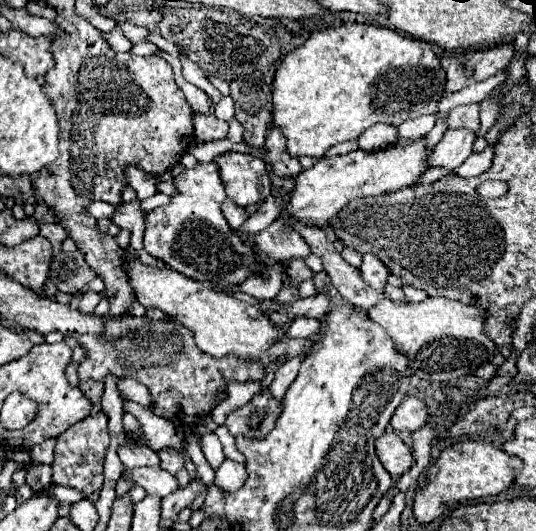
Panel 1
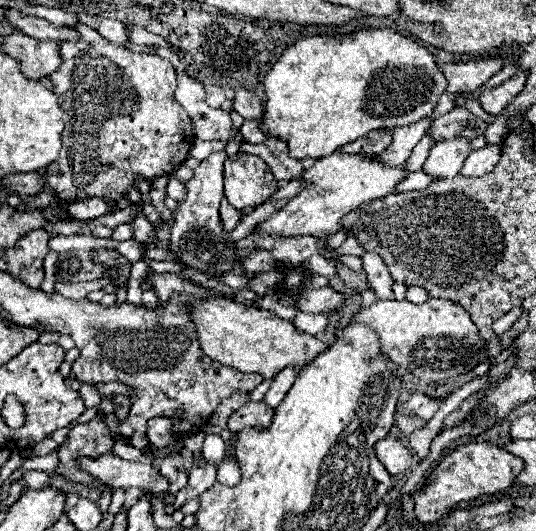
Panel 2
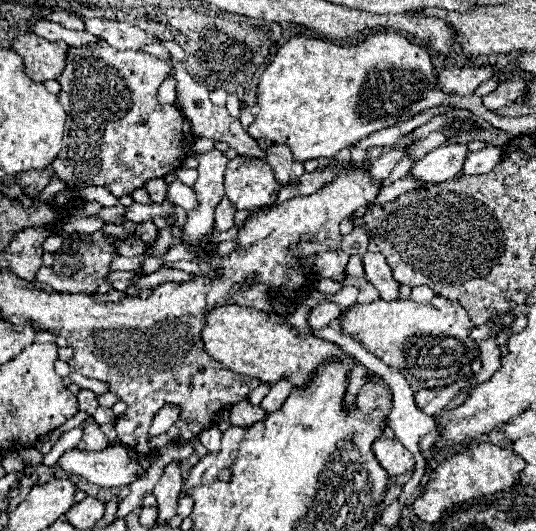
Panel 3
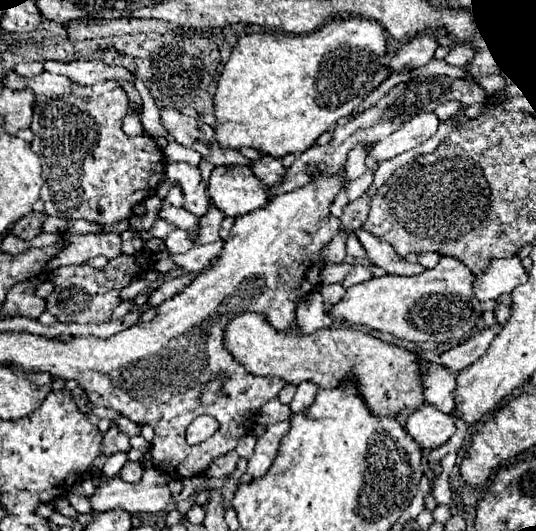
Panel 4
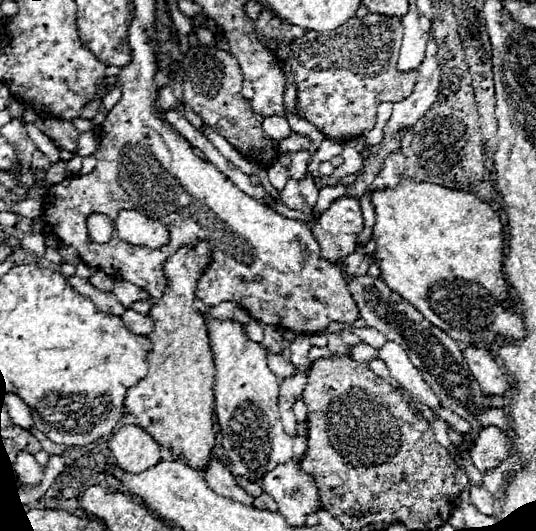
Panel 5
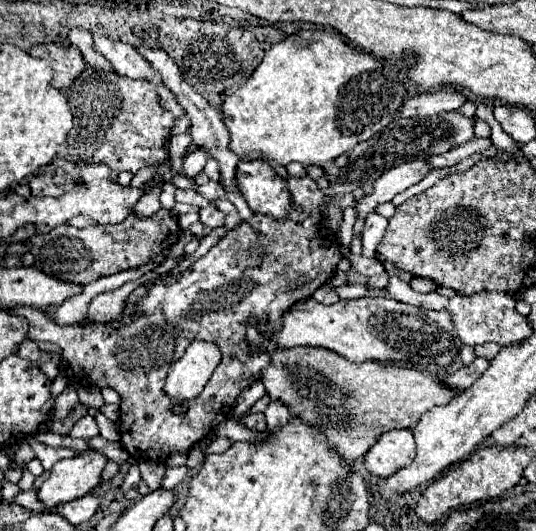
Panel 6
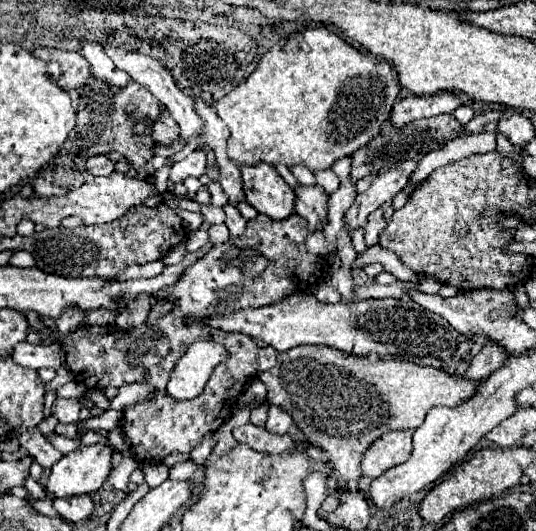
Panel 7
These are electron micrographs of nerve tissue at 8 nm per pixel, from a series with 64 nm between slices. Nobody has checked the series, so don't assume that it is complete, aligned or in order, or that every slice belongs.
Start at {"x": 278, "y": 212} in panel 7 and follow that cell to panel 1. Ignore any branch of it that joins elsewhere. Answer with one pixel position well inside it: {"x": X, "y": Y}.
{"x": 245, "y": 179}

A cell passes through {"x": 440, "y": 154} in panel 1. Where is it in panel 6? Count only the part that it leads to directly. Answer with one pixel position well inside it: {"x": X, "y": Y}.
{"x": 391, "y": 183}

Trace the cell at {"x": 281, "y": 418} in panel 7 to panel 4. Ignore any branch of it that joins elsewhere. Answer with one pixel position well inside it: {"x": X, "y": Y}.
{"x": 301, "y": 402}

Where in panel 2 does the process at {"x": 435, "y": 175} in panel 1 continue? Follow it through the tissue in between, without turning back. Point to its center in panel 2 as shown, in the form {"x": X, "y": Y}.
{"x": 417, "y": 180}

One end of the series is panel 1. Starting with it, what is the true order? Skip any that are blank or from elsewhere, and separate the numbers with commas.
1, 2, 3, 4, 5, 6, 7

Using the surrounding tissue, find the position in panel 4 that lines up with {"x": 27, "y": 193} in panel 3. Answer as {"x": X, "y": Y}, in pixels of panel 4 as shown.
{"x": 17, "y": 243}

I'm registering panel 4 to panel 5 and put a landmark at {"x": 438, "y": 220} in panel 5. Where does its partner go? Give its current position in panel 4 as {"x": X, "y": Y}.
{"x": 248, "y": 90}

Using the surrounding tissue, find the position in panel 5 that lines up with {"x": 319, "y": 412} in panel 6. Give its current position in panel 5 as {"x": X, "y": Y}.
{"x": 148, "y": 364}

